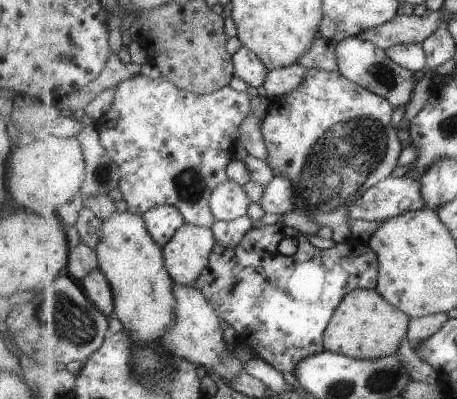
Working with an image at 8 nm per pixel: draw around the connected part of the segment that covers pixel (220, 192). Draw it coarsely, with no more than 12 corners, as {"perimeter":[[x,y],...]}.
{"perimeter":[[226,181],[209,198],[216,221],[249,213],[251,200],[243,186]]}

